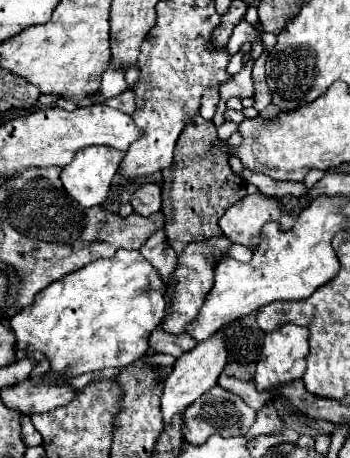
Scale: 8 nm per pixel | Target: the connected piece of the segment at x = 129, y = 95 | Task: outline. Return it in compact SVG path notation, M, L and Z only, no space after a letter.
M129 89L129 91L121 93L119 97L105 101L105 105L109 105L109 107L115 107L115 109L119 109L119 111L127 113L127 115L133 115L133 111L135 111L135 107L137 107L137 101L135 101L135 93Z

